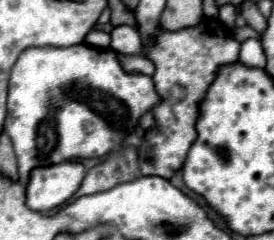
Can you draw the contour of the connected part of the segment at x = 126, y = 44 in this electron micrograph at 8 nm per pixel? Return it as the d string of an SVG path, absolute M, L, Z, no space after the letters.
M118 26L112 30L112 50L116 50L118 54L124 56L134 56L134 54L142 54L144 46L142 46L142 38L140 32L132 26Z

